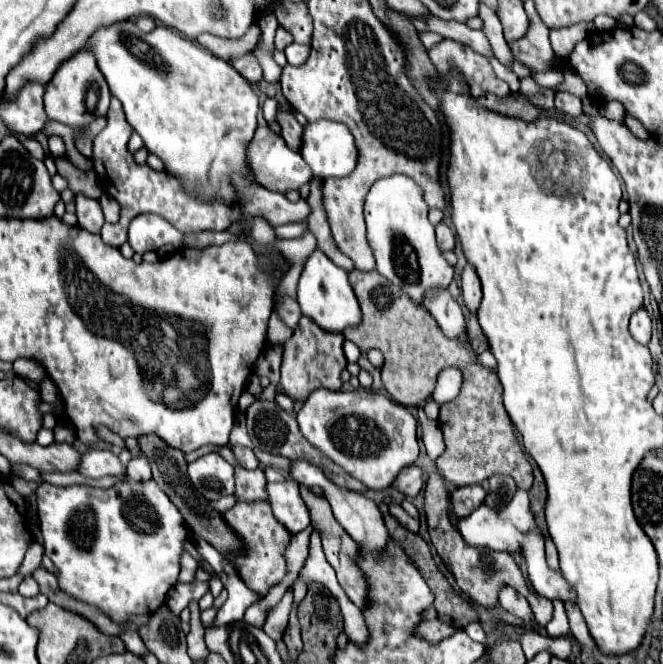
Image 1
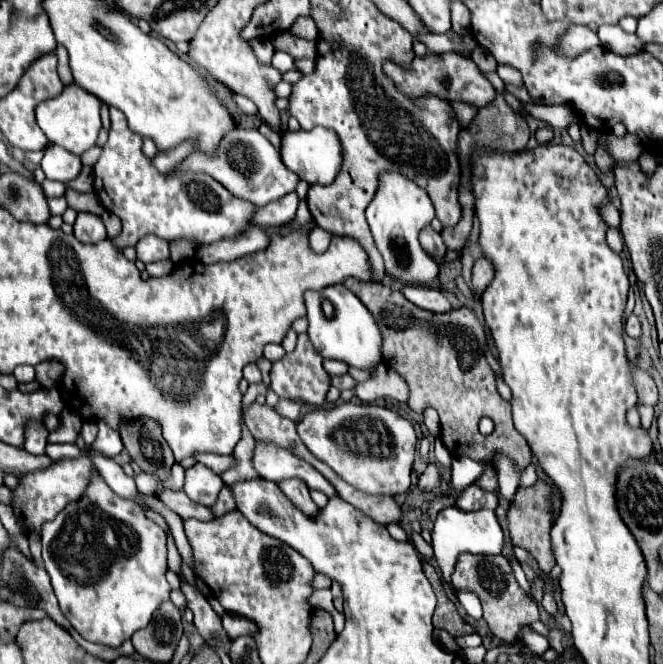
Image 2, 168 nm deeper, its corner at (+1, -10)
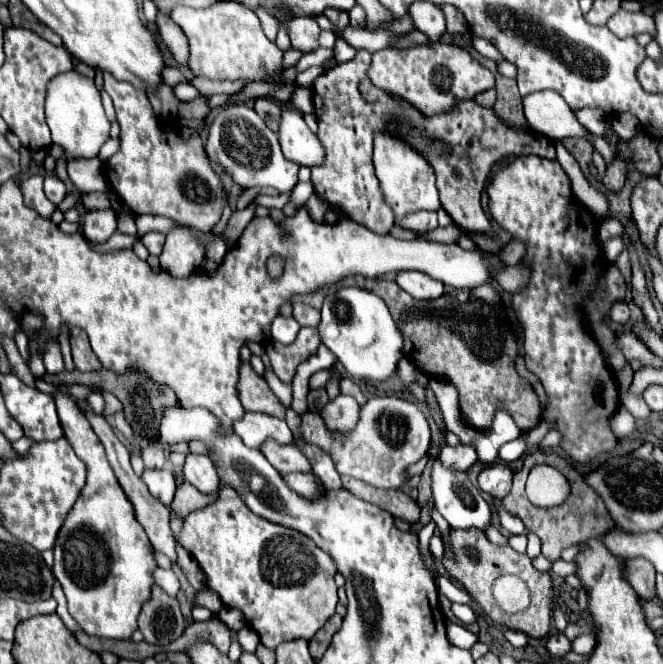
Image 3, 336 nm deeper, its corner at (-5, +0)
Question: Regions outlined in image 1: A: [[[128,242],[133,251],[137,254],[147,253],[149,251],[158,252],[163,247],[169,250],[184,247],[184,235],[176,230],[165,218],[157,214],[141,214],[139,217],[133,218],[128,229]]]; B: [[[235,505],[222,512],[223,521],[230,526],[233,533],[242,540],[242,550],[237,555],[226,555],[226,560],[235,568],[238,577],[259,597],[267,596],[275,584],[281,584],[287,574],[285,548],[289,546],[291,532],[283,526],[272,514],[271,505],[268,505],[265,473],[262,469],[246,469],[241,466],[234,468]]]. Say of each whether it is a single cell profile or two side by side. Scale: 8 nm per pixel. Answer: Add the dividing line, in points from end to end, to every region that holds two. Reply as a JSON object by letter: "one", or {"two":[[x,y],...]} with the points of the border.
{"A":"one","B":{"two":[[266,499],[252,501],[238,501]]}}

